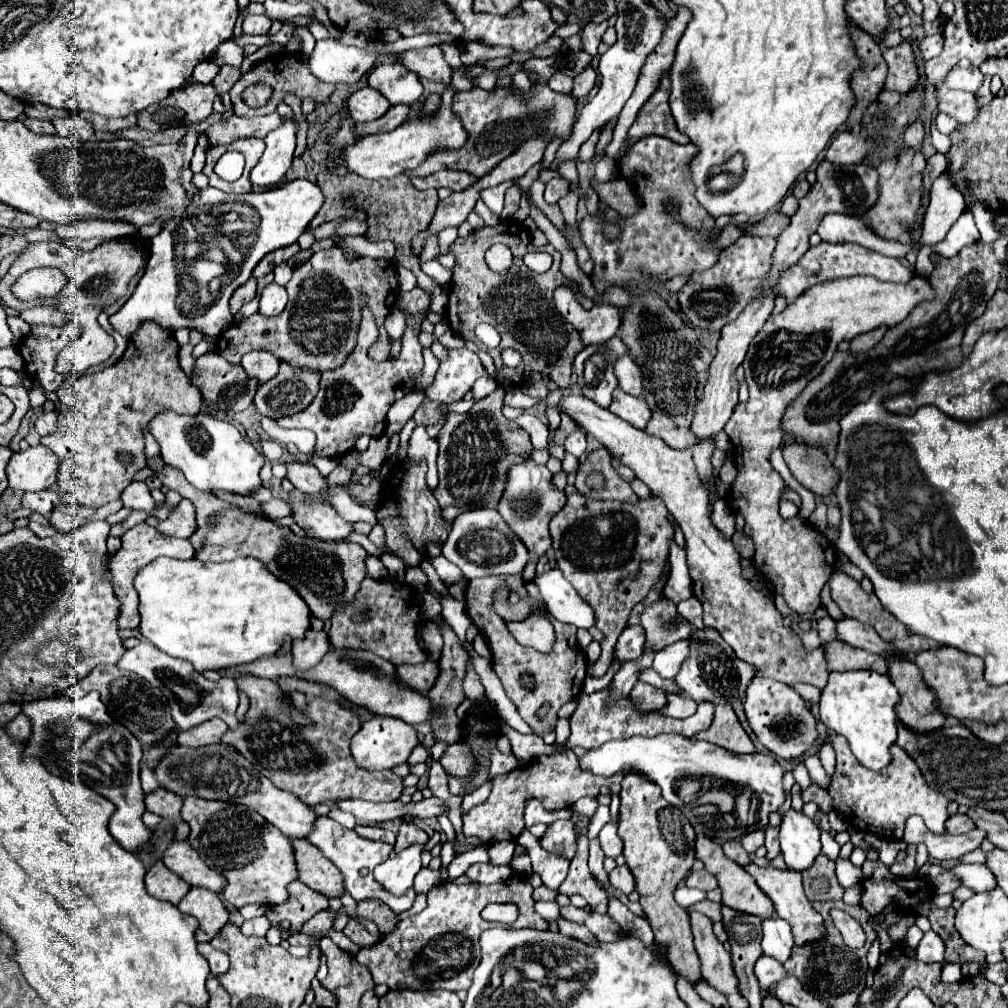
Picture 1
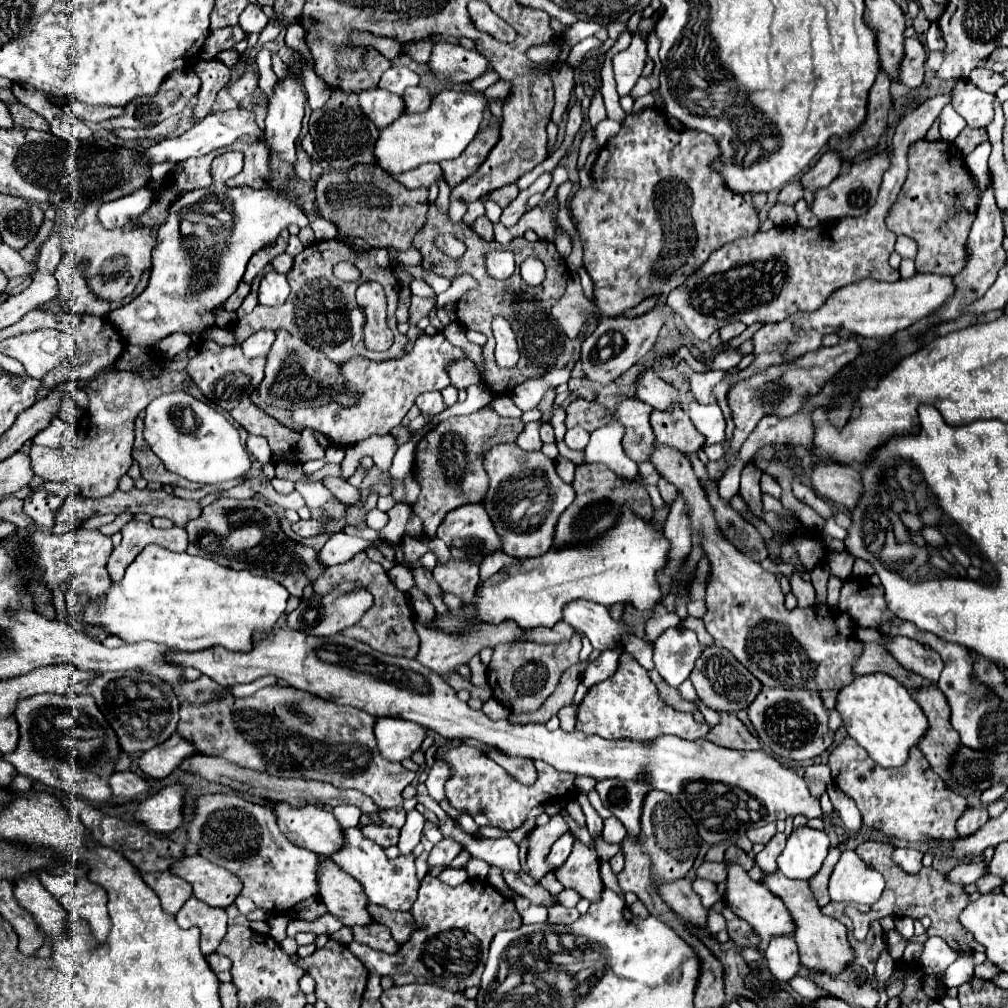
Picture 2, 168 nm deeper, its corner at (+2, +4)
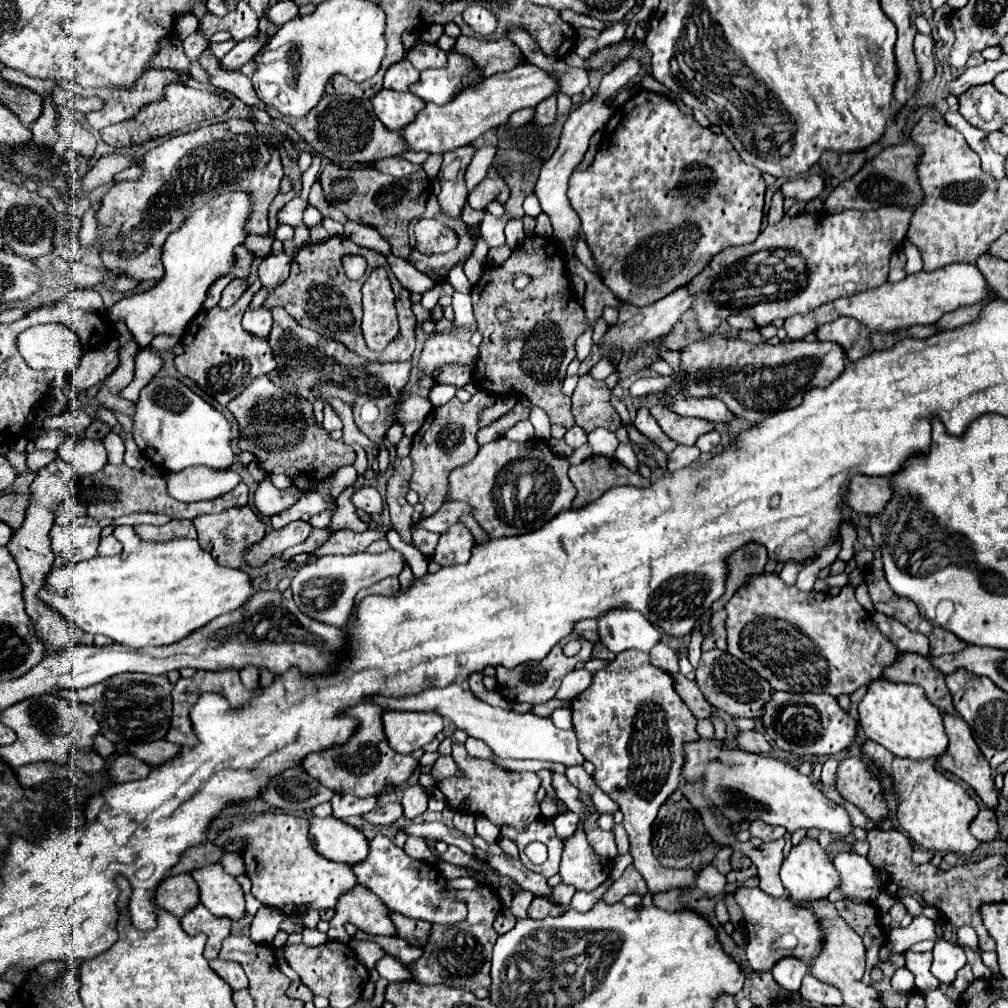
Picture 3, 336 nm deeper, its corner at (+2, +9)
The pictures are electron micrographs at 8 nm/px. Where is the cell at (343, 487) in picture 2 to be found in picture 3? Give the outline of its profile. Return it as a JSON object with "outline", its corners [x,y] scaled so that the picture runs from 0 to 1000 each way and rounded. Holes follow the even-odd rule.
{"outline":[[[361,482],[359,486],[349,490],[349,498],[355,506],[361,506],[363,510],[377,510],[379,508],[379,494],[373,484]]]}

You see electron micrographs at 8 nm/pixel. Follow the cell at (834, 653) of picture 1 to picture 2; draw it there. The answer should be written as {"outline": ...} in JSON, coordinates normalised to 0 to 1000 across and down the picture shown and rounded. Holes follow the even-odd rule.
{"outline":[[[855,636],[855,648],[849,654],[849,660],[845,662],[849,670],[861,670],[861,668],[879,668],[883,672],[887,672],[889,676],[893,676],[899,684],[909,684],[915,680],[915,672],[897,664],[887,652],[883,652],[883,648],[871,640],[871,638],[859,638]]]}

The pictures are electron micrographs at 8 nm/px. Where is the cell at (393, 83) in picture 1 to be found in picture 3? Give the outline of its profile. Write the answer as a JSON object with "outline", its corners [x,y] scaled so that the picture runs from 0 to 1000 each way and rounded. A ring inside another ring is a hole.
{"outline":[[[401,58],[399,62],[393,62],[385,67],[385,71],[381,75],[381,87],[403,91],[415,79],[415,73],[417,71],[407,63],[407,60]]]}

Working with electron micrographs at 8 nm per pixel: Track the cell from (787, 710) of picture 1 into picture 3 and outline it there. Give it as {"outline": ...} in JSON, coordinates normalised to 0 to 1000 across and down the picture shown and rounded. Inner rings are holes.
{"outline":[[[770,687],[758,702],[756,718],[760,728],[772,742],[788,748],[819,748],[827,750],[845,740],[849,734],[849,714],[837,706],[829,692],[821,688],[784,688]]]}

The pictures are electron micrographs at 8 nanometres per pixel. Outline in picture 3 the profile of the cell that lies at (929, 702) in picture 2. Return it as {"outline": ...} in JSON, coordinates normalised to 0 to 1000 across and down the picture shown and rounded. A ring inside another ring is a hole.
{"outline":[[[937,708],[937,722],[938,722],[938,728],[940,728],[940,732],[942,732],[942,740],[940,740],[940,744],[931,752],[933,762],[937,762],[937,764],[948,768],[948,770],[954,772],[958,778],[962,778],[962,780],[968,784],[968,788],[972,790],[972,794],[976,796],[976,800],[988,802],[992,788],[990,788],[990,784],[988,784],[988,780],[986,780],[986,766],[984,766],[982,758],[976,754],[972,742],[968,740],[960,718],[958,718],[950,708]]]}

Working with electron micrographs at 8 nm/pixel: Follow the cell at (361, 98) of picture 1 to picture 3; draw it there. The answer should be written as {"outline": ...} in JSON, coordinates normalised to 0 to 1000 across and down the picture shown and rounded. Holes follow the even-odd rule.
{"outline":[[[379,89],[369,97],[369,105],[377,121],[385,129],[393,131],[403,127],[421,107],[421,103],[423,101],[411,95],[409,91],[393,91],[393,89]]]}

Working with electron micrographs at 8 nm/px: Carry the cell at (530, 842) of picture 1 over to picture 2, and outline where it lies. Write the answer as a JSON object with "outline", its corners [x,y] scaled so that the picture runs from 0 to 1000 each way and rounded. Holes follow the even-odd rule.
{"outline":[[[565,826],[558,828],[558,830],[548,838],[542,856],[548,858],[550,862],[554,862],[554,860],[563,852],[563,848],[565,848],[565,844],[567,844],[567,836],[569,836],[569,828],[565,828]]]}

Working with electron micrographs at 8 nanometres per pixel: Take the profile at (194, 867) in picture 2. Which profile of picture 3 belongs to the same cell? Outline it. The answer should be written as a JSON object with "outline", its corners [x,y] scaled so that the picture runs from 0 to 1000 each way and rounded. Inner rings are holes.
{"outline":[[[218,857],[192,863],[190,869],[198,879],[198,895],[214,909],[238,913],[244,909],[242,885],[232,869],[226,869]]]}

